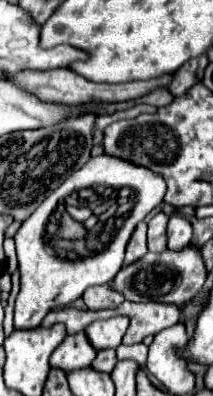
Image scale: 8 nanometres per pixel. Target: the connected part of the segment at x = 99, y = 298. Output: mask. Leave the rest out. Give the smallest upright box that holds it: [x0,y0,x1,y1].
[83,284,125,310]

